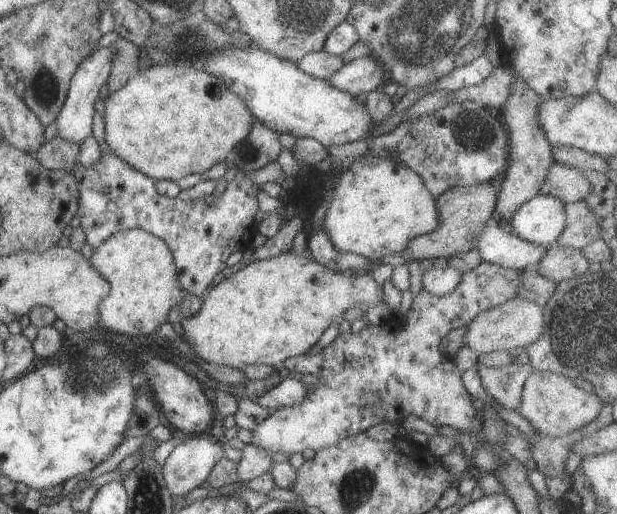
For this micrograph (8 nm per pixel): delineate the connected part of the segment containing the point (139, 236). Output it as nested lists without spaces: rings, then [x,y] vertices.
[[[139,228],[127,229],[113,233],[107,241],[103,241],[99,247],[95,247],[90,262],[93,267],[109,283],[109,293],[99,303],[100,325],[111,333],[126,333],[127,336],[149,335],[157,331],[162,323],[167,322],[167,316],[173,307],[181,305],[183,292],[178,277],[178,269],[175,265],[171,250],[162,239],[151,235],[148,231]]]

